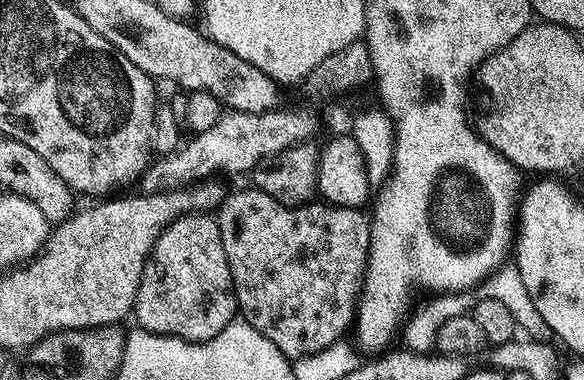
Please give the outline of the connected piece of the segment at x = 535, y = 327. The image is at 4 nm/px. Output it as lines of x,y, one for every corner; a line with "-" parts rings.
505,263
493,273
489,273
479,285
475,286
474,293
472,289
462,289
459,291
440,291
435,295
428,295
428,298
417,307
411,310
410,316
403,322
402,337
404,333
403,344
414,353
430,353
436,349
436,340
438,339
438,327
446,323
446,319
454,319
463,313
471,314
472,306
476,301
482,299
498,299
498,303
503,303
514,315
517,326
524,329
525,334
535,335
537,338
544,339
549,336
548,325
538,315
538,307
534,307
534,299
530,299
530,291
526,291
526,283
522,283
522,271
518,271
515,263

